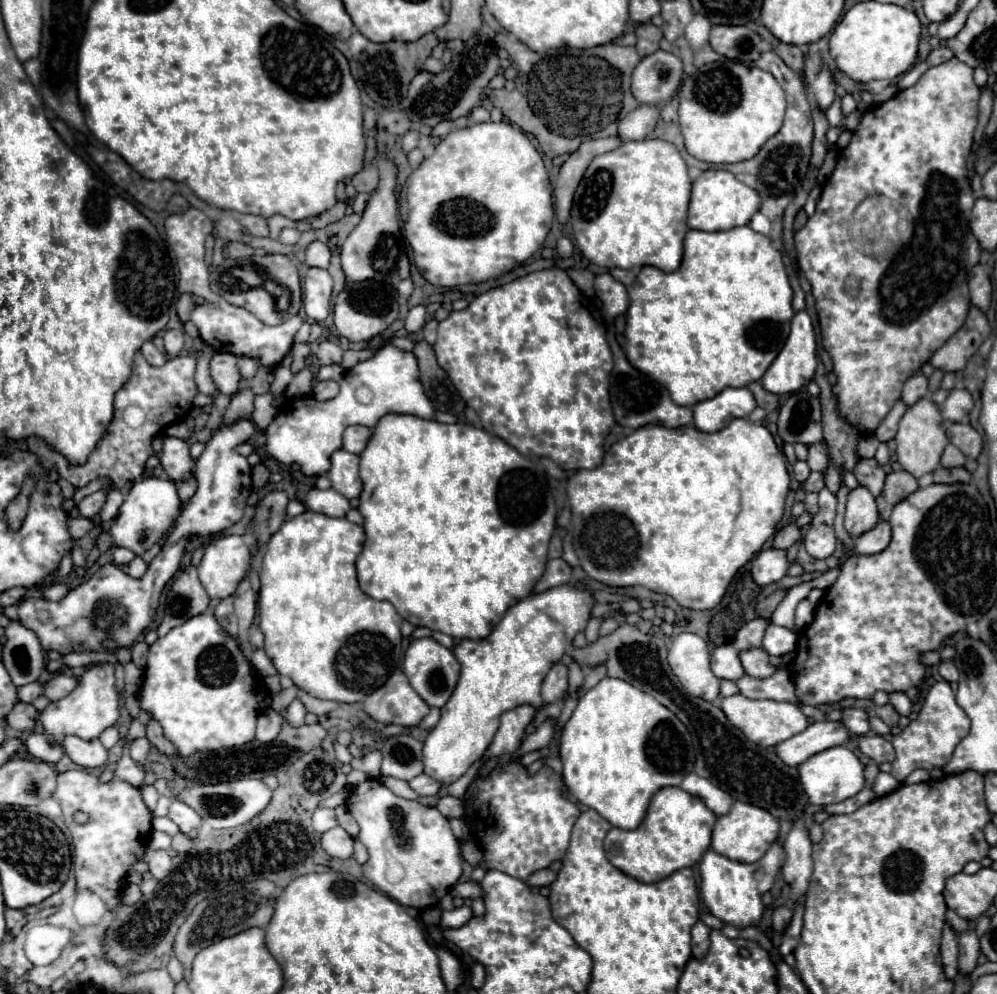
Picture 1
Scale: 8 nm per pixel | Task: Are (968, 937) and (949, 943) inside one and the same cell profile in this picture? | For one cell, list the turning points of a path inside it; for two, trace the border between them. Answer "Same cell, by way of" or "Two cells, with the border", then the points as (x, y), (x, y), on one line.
Two cells, with the border (959, 935), (959, 973)

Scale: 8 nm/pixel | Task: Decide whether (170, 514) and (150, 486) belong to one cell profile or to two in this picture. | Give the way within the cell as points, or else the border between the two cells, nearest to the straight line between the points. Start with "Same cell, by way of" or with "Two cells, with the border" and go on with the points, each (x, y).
Same cell, by way of (166, 498)

